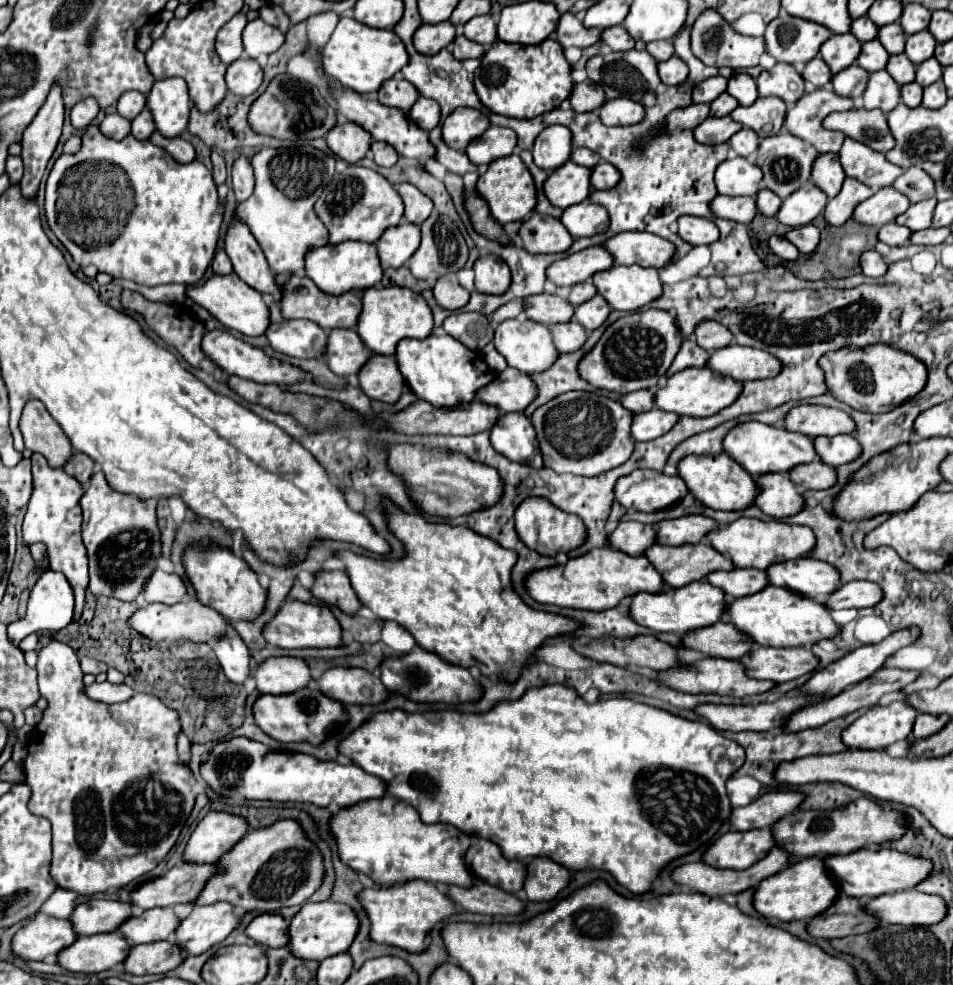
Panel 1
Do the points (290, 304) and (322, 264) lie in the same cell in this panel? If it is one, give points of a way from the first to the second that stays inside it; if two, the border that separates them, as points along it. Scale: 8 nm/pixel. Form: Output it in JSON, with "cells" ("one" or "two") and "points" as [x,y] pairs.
{"cells":"two","points":[[303,273],[309,279],[312,279],[313,283],[321,291],[326,291],[333,295],[340,295],[349,291],[360,292]]}

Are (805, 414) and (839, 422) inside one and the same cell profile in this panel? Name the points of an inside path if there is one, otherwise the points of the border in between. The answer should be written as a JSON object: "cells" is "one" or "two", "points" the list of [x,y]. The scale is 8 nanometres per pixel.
{"cells":"one","points":[[823,418]]}

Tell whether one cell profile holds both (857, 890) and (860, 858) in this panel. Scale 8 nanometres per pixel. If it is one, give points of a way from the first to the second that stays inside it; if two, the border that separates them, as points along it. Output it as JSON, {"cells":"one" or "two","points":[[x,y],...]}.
{"cells":"one","points":[[858,890]]}

